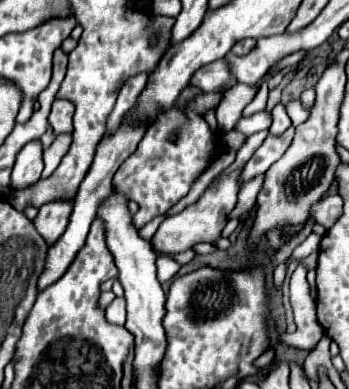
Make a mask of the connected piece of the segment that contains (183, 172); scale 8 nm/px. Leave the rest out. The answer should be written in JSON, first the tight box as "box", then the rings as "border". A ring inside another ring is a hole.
{"box":[114,107,224,229],"border":[[[180,107],[170,109],[164,117],[154,123],[138,149],[120,165],[114,175],[114,191],[138,203],[138,213],[132,215],[132,225],[142,229],[148,221],[164,215],[184,195],[188,195],[194,181],[224,153],[222,133],[212,131],[202,115],[186,115]],[[172,137],[176,137],[172,141]]]}

